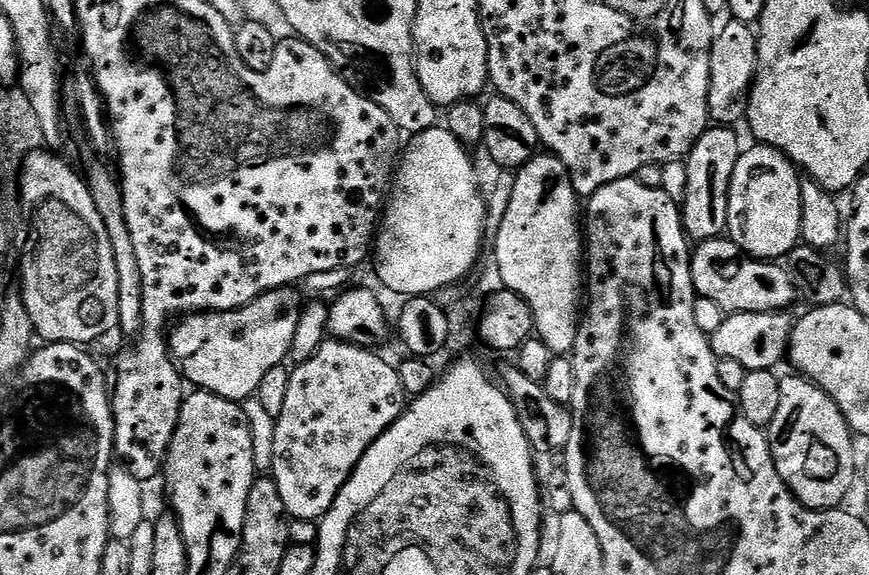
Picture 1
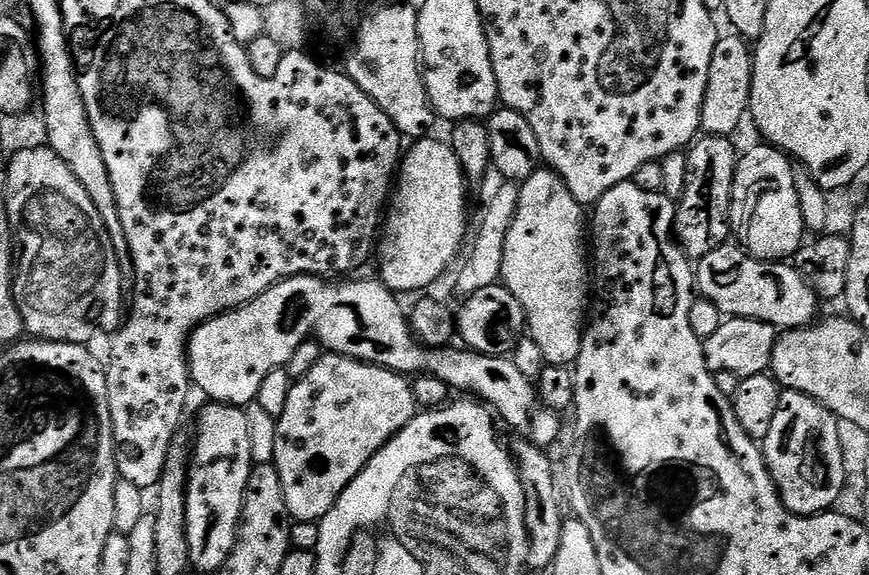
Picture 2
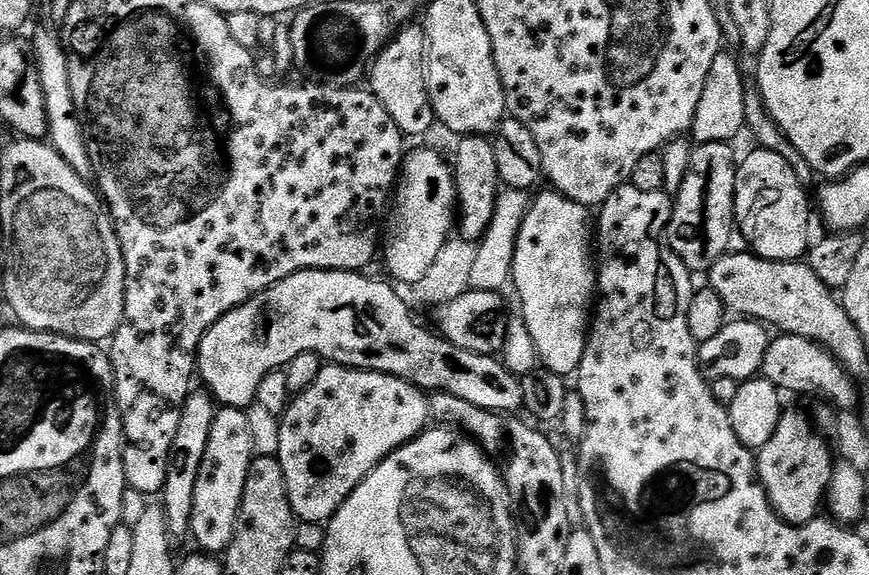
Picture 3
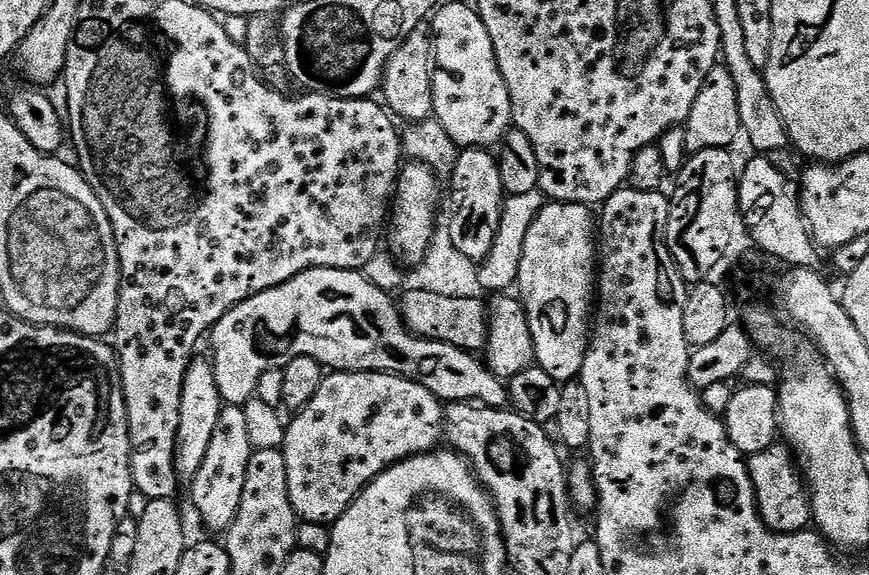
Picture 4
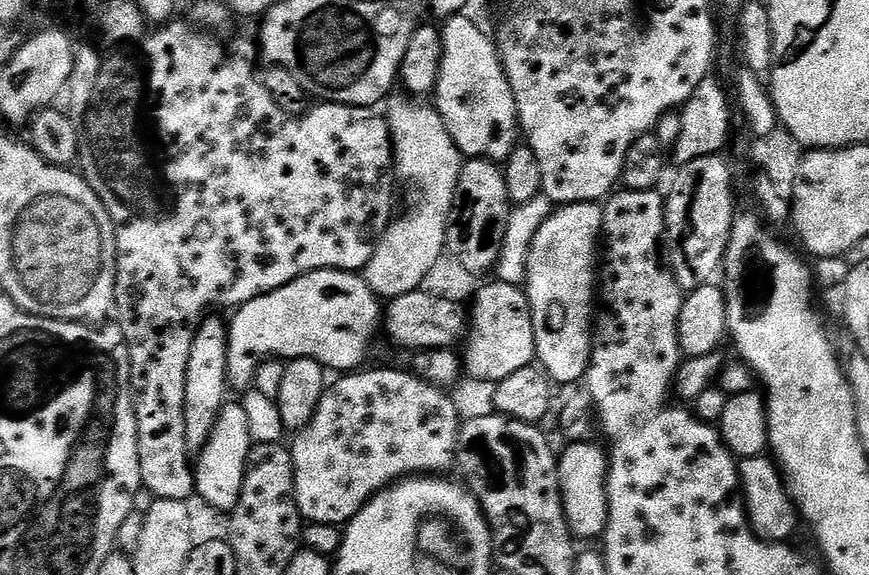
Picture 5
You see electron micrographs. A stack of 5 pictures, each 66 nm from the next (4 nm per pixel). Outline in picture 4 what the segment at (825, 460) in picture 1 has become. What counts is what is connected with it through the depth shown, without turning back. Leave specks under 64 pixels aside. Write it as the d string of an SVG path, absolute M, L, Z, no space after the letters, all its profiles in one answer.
M783 442L772 444L762 450L762 454L747 457L746 463L756 495L756 509L760 511L764 525L783 536L805 531L813 523L812 502L788 445Z

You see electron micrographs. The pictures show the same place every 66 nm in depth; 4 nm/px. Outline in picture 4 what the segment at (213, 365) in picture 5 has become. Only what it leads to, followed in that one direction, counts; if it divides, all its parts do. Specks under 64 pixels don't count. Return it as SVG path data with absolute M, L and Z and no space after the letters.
M193 359L186 370L186 378L182 382L182 407L178 413L178 434L174 452L174 470L178 474L181 485L191 485L193 478L202 467L206 458L206 450L214 439L214 429L218 426L218 418L226 406L222 394L218 390L218 378L214 378L211 359Z

